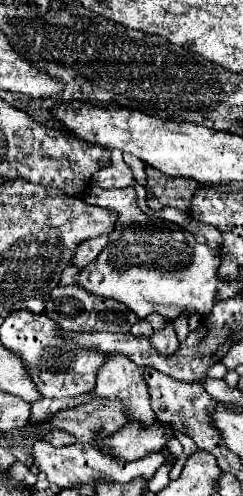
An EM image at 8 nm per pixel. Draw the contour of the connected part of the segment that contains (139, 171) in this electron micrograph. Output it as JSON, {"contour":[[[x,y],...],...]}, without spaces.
{"contour":[[[129,153],[123,154],[124,161],[126,161],[127,165],[131,168],[132,173],[134,174],[134,178],[137,183],[143,185],[145,189],[147,189],[147,176],[145,173],[145,163],[130,155]]]}

